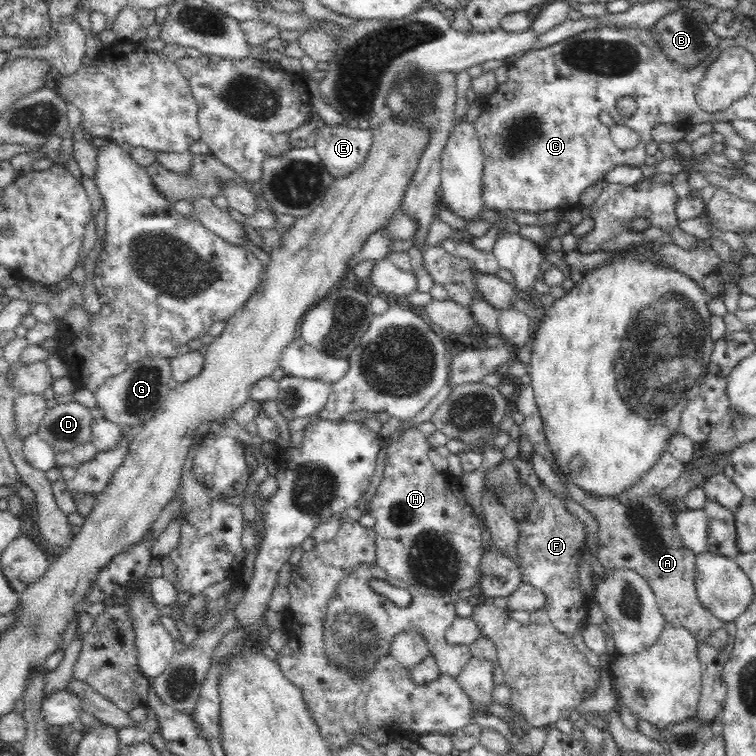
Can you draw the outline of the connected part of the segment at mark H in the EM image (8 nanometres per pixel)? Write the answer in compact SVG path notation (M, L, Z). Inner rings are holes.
M420 429L408 430L404 432L398 441L388 446L386 452L386 463L384 478L377 488L376 495L370 503L371 515L376 519L374 531L376 531L376 555L378 555L377 565L383 568L390 576L405 582L407 585L415 586L418 592L423 592L430 596L444 596L450 594L458 594L462 588L470 588L480 581L480 560L483 559L484 548L482 547L482 528L472 510L472 506L466 503L462 492L462 486L459 478L447 474L446 472L438 472L432 462L427 457L427 451L430 446L426 442L425 435Z

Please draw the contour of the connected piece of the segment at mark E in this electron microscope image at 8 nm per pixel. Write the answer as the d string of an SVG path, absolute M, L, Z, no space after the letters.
M327 124L317 131L312 139L312 144L316 147L322 163L324 163L328 172L335 177L346 176L356 170L358 166L364 164L370 148L372 148L372 142L374 142L374 133L372 133L370 126L366 129L348 128L344 124Z

